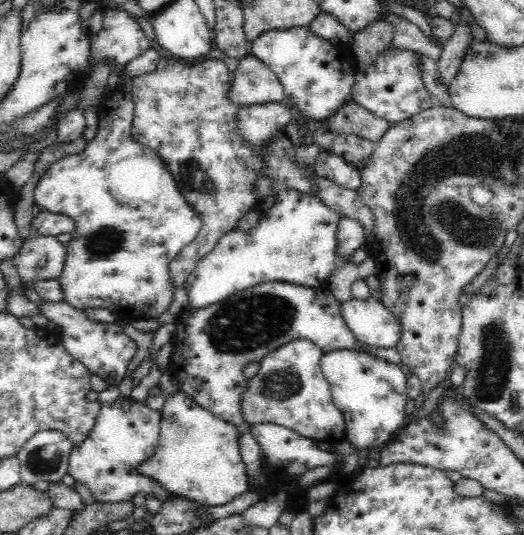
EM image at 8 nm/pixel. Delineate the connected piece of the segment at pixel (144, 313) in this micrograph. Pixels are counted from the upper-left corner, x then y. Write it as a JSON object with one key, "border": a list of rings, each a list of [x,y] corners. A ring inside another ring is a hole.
{"border":[[[118,87],[103,95],[102,100],[97,106],[99,125],[94,138],[87,142],[86,148],[77,154],[68,154],[53,163],[50,163],[44,172],[39,176],[34,188],[34,203],[44,208],[44,210],[54,214],[65,214],[75,220],[74,237],[65,243],[67,257],[61,275],[57,281],[61,284],[65,292],[65,301],[78,310],[85,310],[96,305],[96,308],[108,308],[117,318],[118,322],[127,322],[133,320],[146,320],[150,318],[159,318],[164,314],[170,304],[172,304],[175,286],[170,278],[169,264],[172,259],[191,243],[202,228],[202,219],[189,202],[181,194],[181,189],[177,187],[177,181],[170,174],[169,168],[166,168],[161,157],[155,150],[144,147],[142,144],[134,141],[131,134],[132,118],[134,118],[135,102],[133,101],[130,90]]]}

